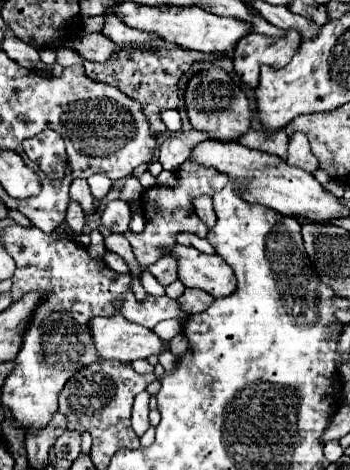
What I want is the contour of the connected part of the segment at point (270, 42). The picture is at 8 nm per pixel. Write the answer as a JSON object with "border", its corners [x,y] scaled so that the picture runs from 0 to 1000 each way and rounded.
{"border":[[[820,62],[809,79],[757,79],[746,70],[700,74],[666,113],[671,151],[711,185],[734,185],[746,138],[814,143],[860,96],[860,70]]]}

